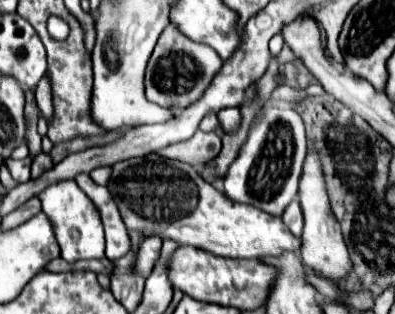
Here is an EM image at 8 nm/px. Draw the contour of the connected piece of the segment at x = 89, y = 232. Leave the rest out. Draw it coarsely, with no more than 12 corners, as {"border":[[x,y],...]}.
{"border":[[74,180],[46,188],[42,212],[66,262],[104,258],[94,202]]}

